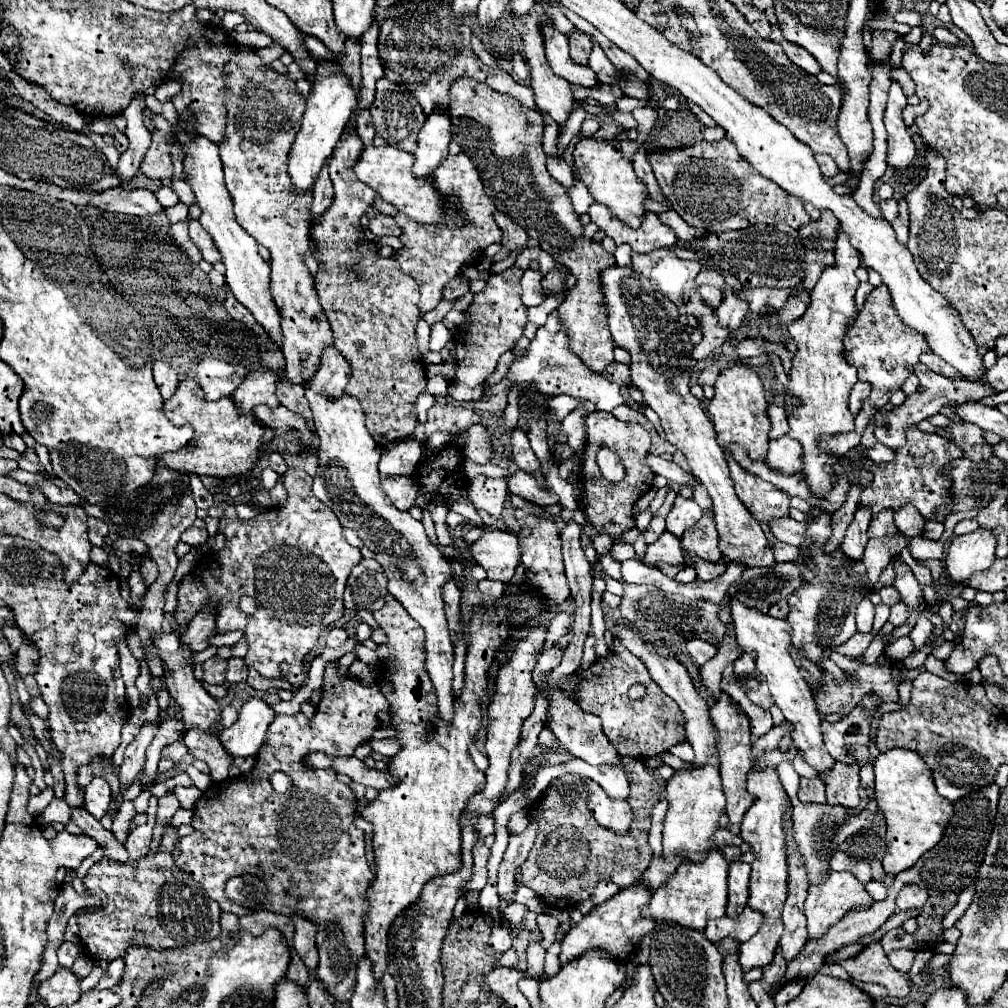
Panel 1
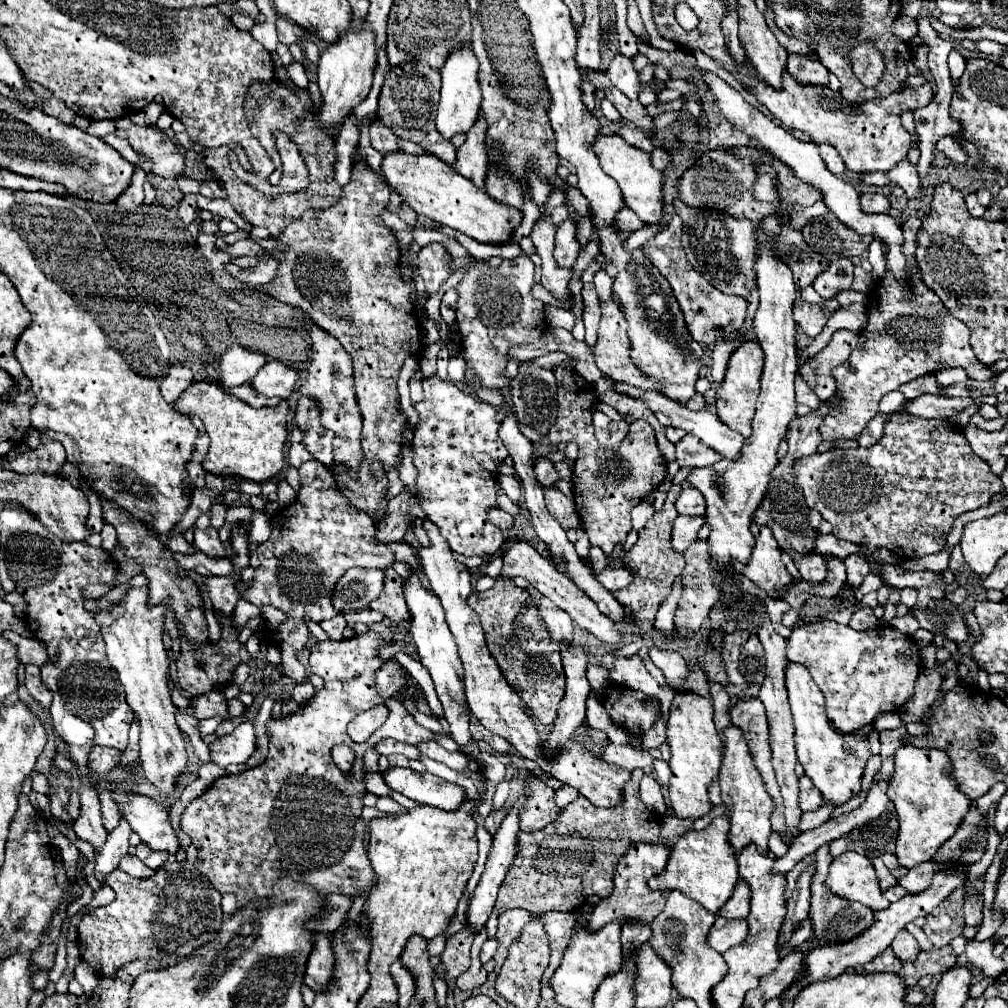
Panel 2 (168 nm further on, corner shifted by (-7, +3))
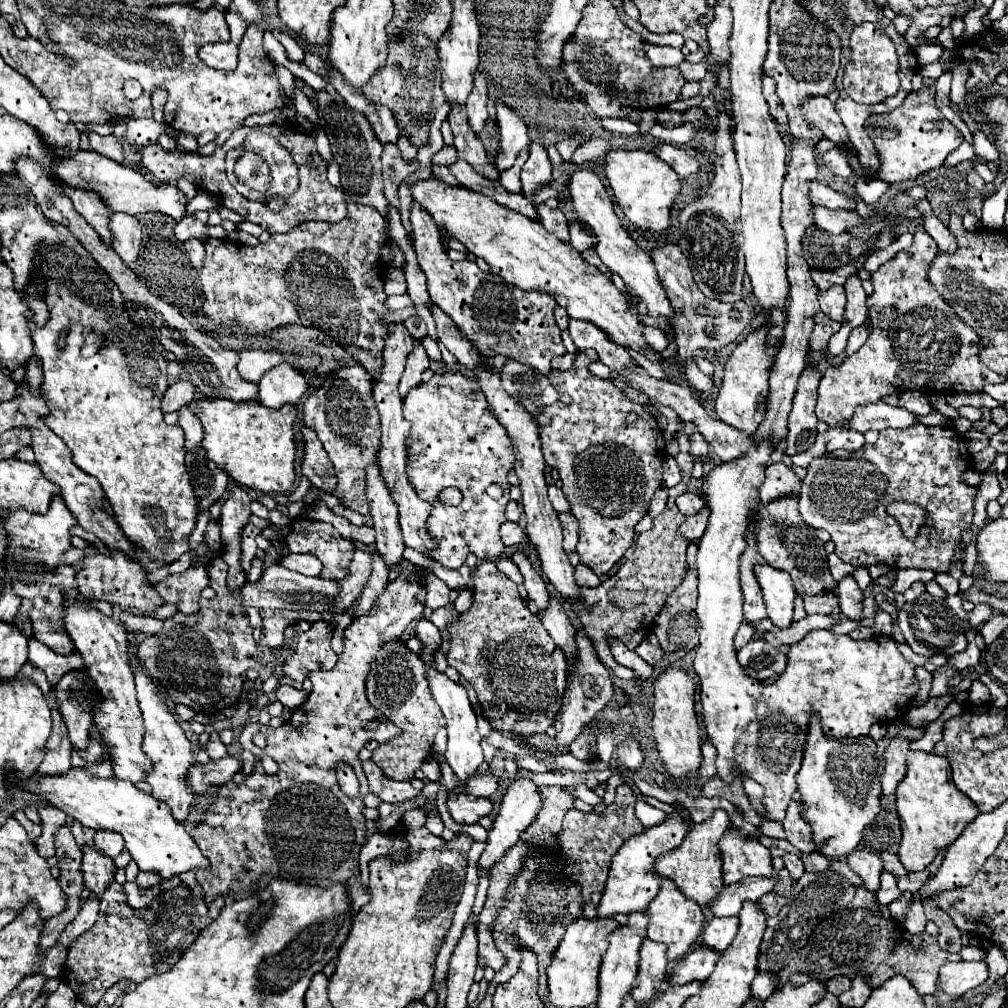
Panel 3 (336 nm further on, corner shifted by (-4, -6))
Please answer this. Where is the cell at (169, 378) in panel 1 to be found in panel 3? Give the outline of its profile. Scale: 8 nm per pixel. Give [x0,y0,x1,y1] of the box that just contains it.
[162,380,196,412]

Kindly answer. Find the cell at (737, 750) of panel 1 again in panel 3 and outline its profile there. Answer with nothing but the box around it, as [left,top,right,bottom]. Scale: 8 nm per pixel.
[718,826,774,886]

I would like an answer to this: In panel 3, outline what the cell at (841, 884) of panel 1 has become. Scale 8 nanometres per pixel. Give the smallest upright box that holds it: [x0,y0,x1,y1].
[847,850,883,894]

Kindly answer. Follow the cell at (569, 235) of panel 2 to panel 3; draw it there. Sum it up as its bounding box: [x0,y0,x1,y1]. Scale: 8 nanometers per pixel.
[538,204,570,242]

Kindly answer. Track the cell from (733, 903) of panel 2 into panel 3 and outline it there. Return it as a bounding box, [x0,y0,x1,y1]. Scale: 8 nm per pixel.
[702,916,738,952]

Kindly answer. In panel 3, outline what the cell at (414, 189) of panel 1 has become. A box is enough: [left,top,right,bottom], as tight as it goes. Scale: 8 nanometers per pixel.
[408,178,660,360]

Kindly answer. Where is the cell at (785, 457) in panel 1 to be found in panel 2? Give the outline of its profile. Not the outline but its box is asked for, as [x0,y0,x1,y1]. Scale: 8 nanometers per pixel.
[819,217,997,441]

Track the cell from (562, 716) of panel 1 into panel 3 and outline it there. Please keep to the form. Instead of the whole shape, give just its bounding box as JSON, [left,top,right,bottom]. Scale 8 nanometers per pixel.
[448,562,566,734]

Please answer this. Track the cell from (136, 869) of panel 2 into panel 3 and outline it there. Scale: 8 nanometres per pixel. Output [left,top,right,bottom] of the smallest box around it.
[124,882,160,908]

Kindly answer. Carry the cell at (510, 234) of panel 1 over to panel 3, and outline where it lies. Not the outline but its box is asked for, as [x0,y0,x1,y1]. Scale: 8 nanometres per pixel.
[448,114,500,182]

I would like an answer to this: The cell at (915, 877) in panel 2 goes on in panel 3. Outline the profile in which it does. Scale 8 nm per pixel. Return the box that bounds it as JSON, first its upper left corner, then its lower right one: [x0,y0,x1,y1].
[898,870,930,892]

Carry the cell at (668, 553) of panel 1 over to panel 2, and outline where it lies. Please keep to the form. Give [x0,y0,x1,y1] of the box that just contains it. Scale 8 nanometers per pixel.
[673,515,705,553]

